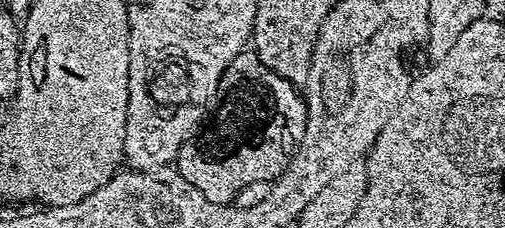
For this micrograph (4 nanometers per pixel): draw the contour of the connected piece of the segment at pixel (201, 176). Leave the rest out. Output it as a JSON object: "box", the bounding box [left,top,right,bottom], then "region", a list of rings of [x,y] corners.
{"box":[175,134,291,204],"region":[[[207,134],[207,138],[194,135],[181,148],[175,167],[205,198],[213,203],[229,204],[236,201],[243,186],[251,186],[251,182],[264,180],[273,182],[283,175],[291,159],[291,148],[287,145],[287,136],[265,134],[265,142],[261,142],[257,150],[245,150],[243,154],[219,154],[219,138],[215,134]]]}

